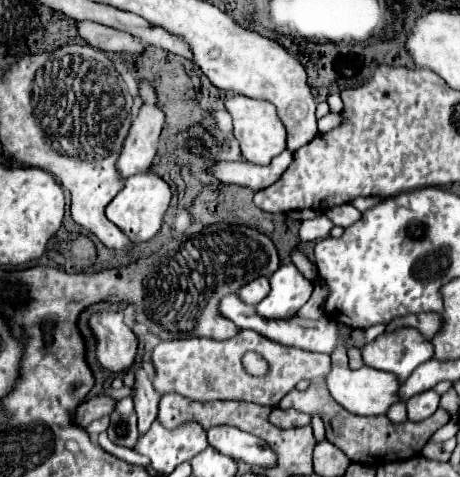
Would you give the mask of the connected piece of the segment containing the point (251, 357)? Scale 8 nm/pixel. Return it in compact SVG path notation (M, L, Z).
M248 352L248 354L244 354L242 364L244 364L246 372L250 372L250 374L254 374L254 376L260 376L260 374L264 374L264 372L268 370L266 360L264 360L260 354L256 354L256 352Z

